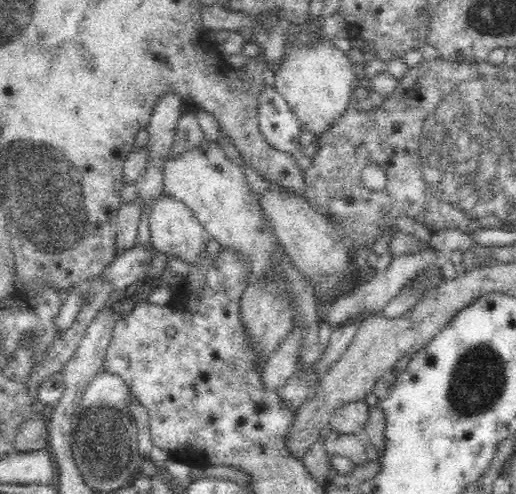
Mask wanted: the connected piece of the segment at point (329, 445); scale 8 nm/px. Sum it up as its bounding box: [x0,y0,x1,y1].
[322,432,368,466]

